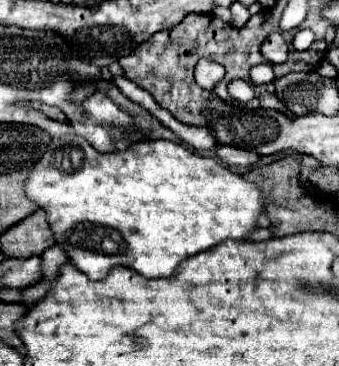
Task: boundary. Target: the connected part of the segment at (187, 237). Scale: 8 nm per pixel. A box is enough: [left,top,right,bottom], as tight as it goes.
[24,134,264,280]

